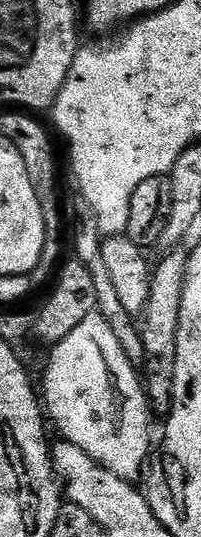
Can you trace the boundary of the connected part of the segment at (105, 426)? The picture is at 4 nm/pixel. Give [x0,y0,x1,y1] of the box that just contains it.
[42,312,150,480]

